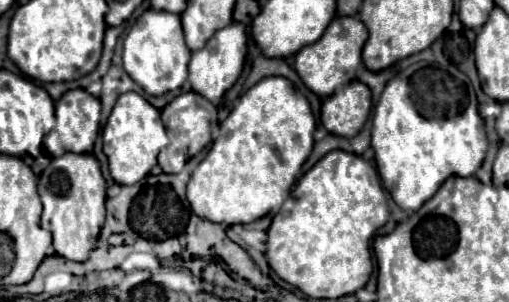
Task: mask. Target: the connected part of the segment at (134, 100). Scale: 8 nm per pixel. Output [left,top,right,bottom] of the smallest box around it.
[102,93,169,185]

